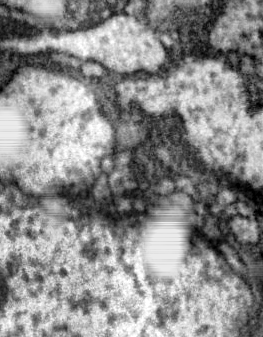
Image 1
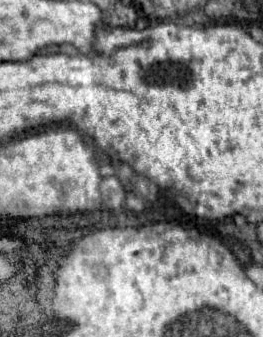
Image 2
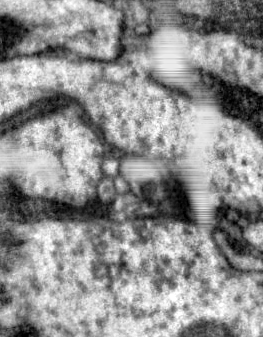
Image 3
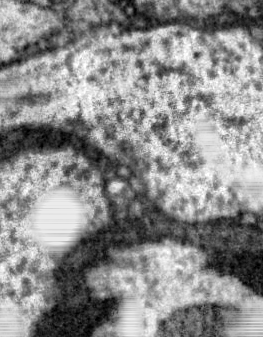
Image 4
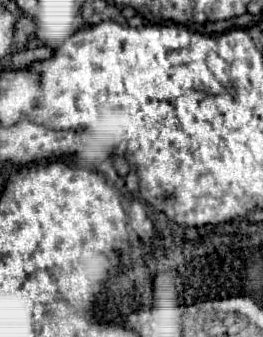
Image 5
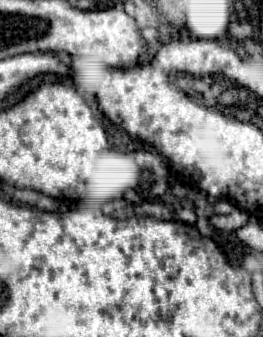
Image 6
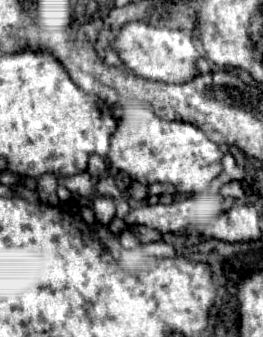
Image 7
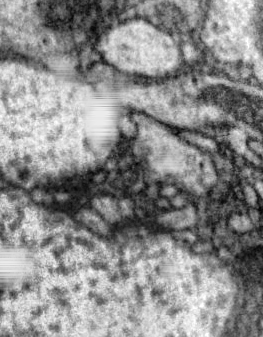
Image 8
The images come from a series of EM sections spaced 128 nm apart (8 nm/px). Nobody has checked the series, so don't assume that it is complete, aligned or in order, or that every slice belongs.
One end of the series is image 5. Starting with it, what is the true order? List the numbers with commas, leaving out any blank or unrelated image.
5, 4, 2, 3, 6, 1, 8, 7

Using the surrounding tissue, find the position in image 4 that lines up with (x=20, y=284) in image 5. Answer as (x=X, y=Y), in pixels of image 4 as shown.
(x=20, y=284)

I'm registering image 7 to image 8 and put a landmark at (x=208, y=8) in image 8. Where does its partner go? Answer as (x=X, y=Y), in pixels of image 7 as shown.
(x=208, y=8)

